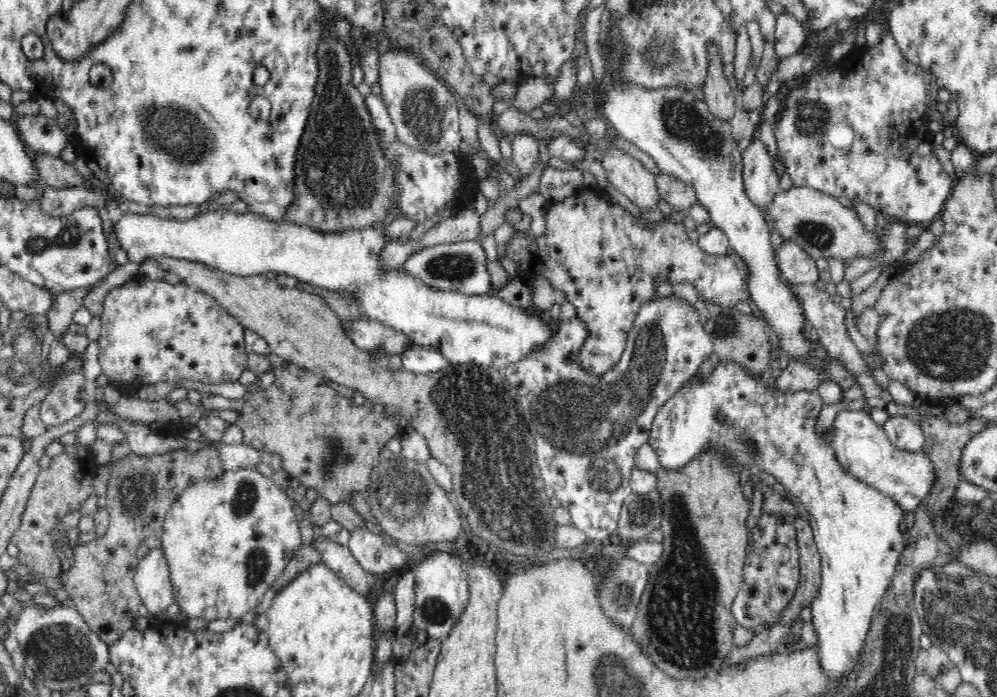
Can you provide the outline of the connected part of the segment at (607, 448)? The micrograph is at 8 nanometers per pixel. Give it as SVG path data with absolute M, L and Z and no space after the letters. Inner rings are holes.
M674 294L656 296L642 306L629 330L621 359L604 375L582 370L575 358L586 336L586 326L578 319L560 321L546 344L528 351L503 371L518 392L523 418L534 436L540 477L554 490L554 502L572 514L573 526L599 545L604 539L615 540L622 504L631 493L629 480L636 452L647 444L654 420L666 402L697 374L700 364L709 359L714 344L702 327L696 308Z

